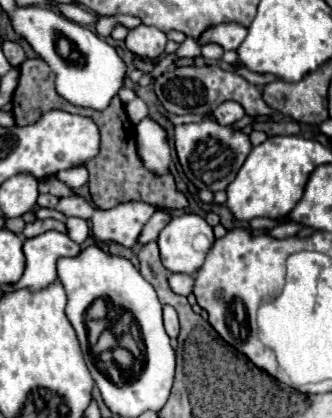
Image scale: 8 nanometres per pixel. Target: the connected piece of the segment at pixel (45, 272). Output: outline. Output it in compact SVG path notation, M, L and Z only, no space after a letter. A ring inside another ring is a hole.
M44 232L32 240L24 242L26 270L16 284L16 288L28 288L32 292L42 290L58 280L56 262L60 258L74 258L80 254L80 246L72 242L66 234Z

